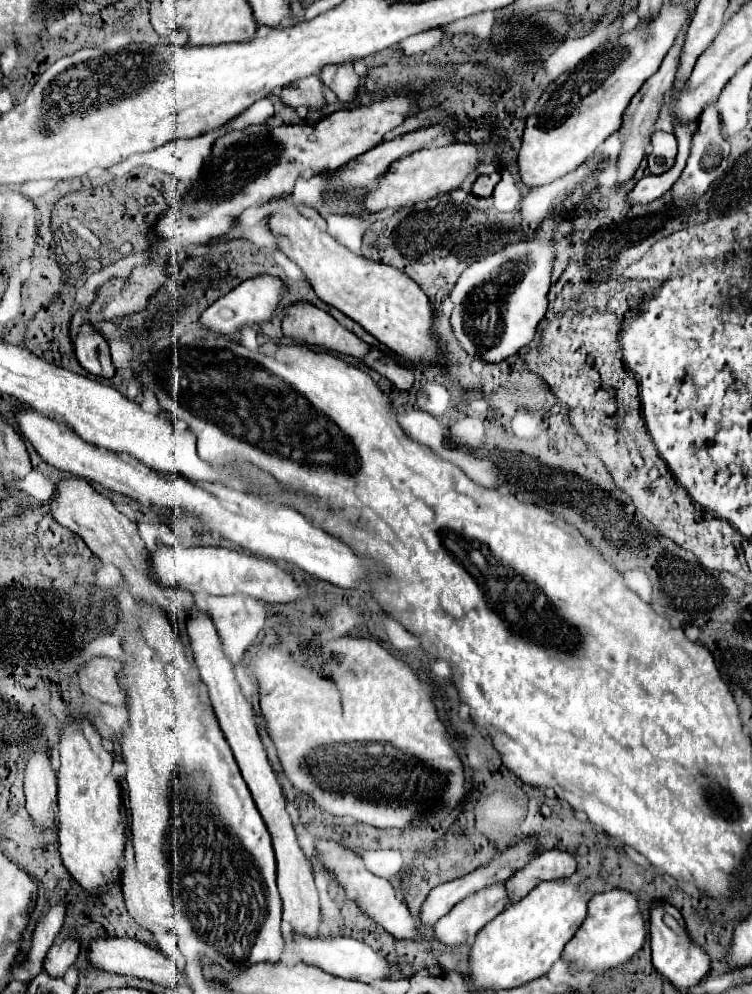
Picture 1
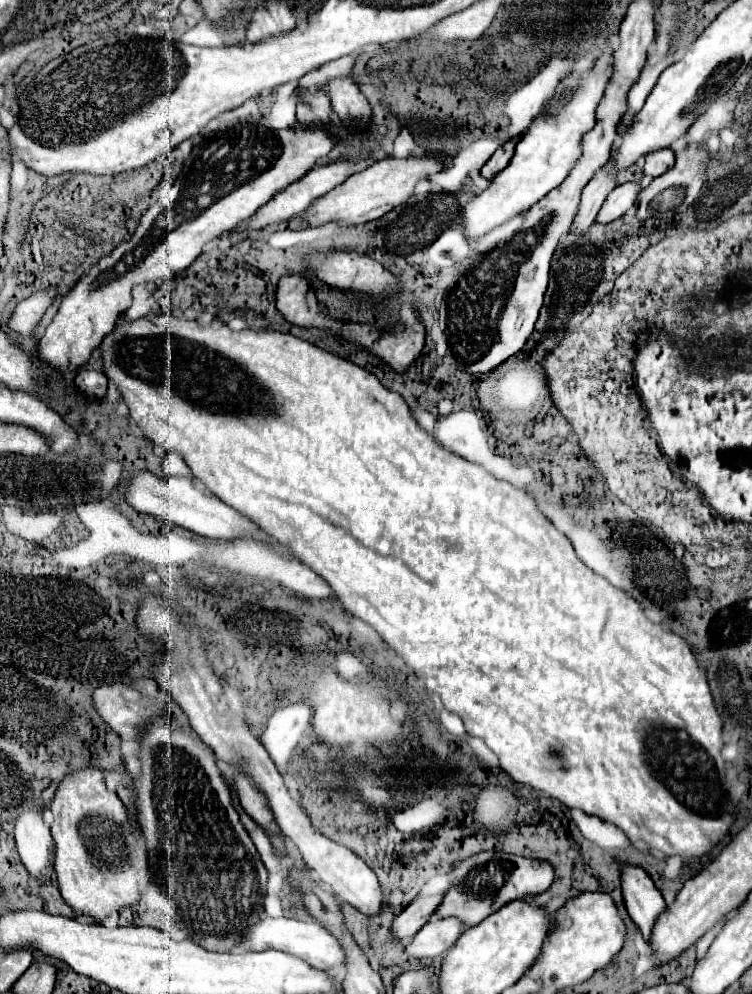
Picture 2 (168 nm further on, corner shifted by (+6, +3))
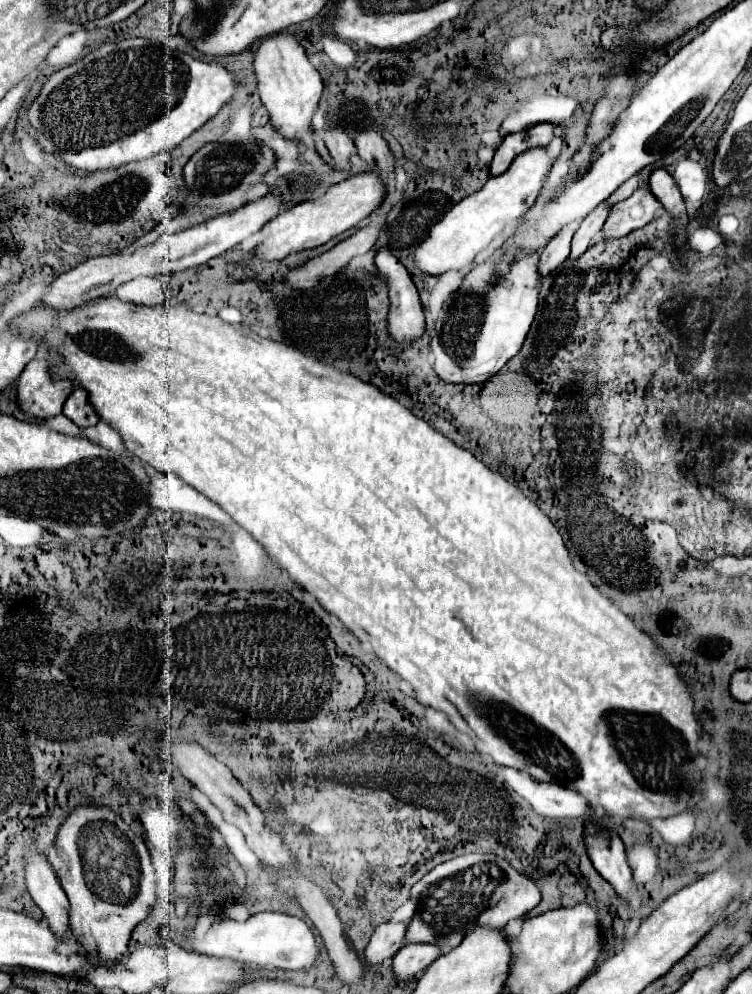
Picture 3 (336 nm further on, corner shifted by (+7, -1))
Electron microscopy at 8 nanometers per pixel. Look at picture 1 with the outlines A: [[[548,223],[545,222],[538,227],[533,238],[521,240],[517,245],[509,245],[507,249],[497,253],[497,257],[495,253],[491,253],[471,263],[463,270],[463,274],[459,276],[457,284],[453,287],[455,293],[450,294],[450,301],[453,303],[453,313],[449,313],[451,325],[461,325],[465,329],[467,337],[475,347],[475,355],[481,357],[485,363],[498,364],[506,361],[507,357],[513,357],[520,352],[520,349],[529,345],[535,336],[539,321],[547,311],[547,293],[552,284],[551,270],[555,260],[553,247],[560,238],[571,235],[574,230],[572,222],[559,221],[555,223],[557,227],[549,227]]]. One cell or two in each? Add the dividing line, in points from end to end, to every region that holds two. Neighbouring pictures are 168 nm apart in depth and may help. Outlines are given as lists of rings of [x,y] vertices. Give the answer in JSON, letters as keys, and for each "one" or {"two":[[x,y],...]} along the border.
{"A":"one"}

